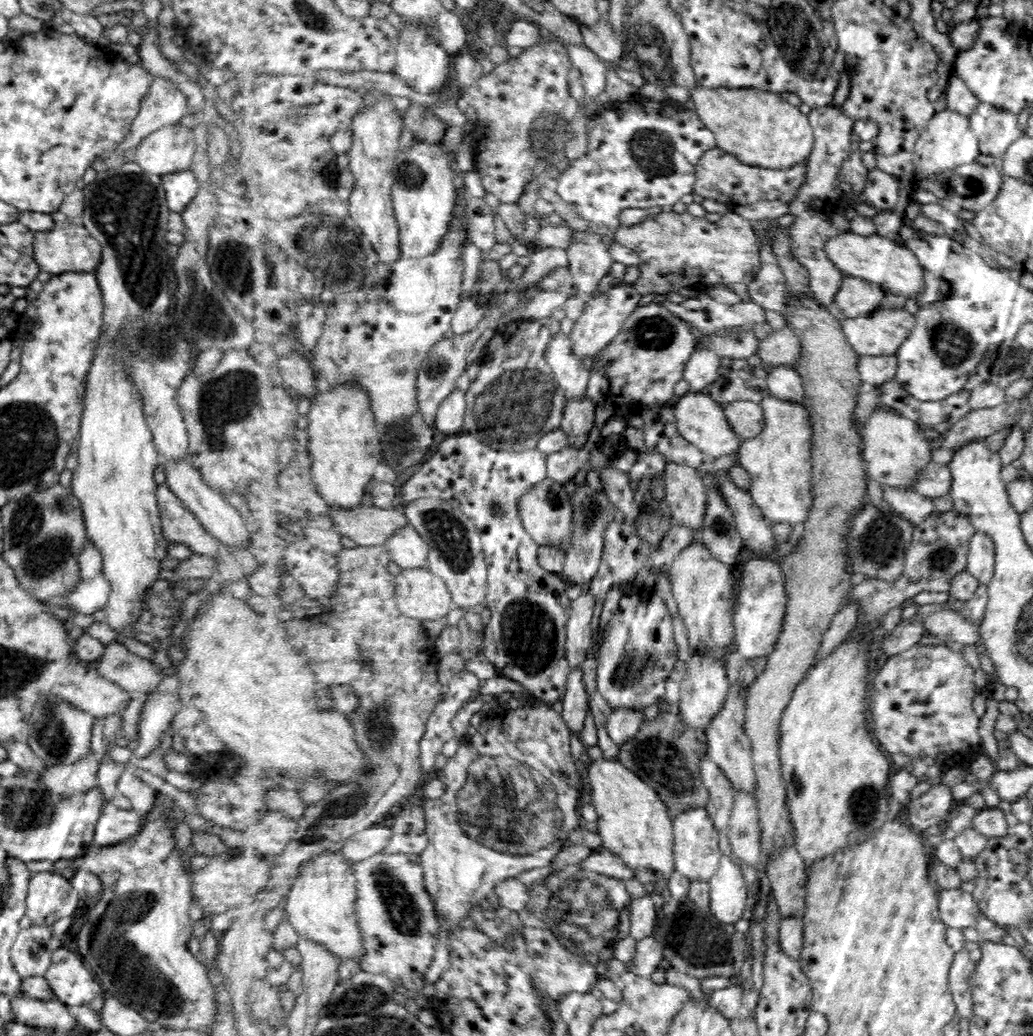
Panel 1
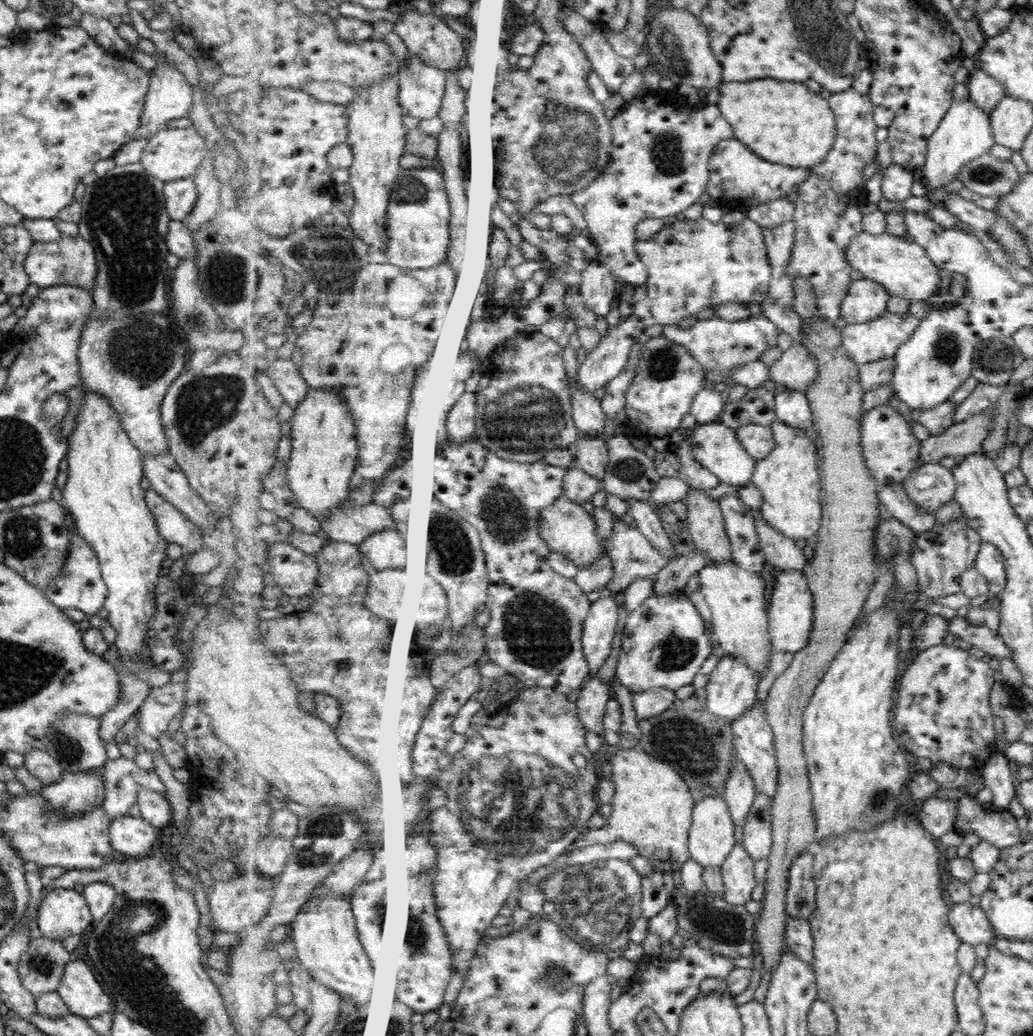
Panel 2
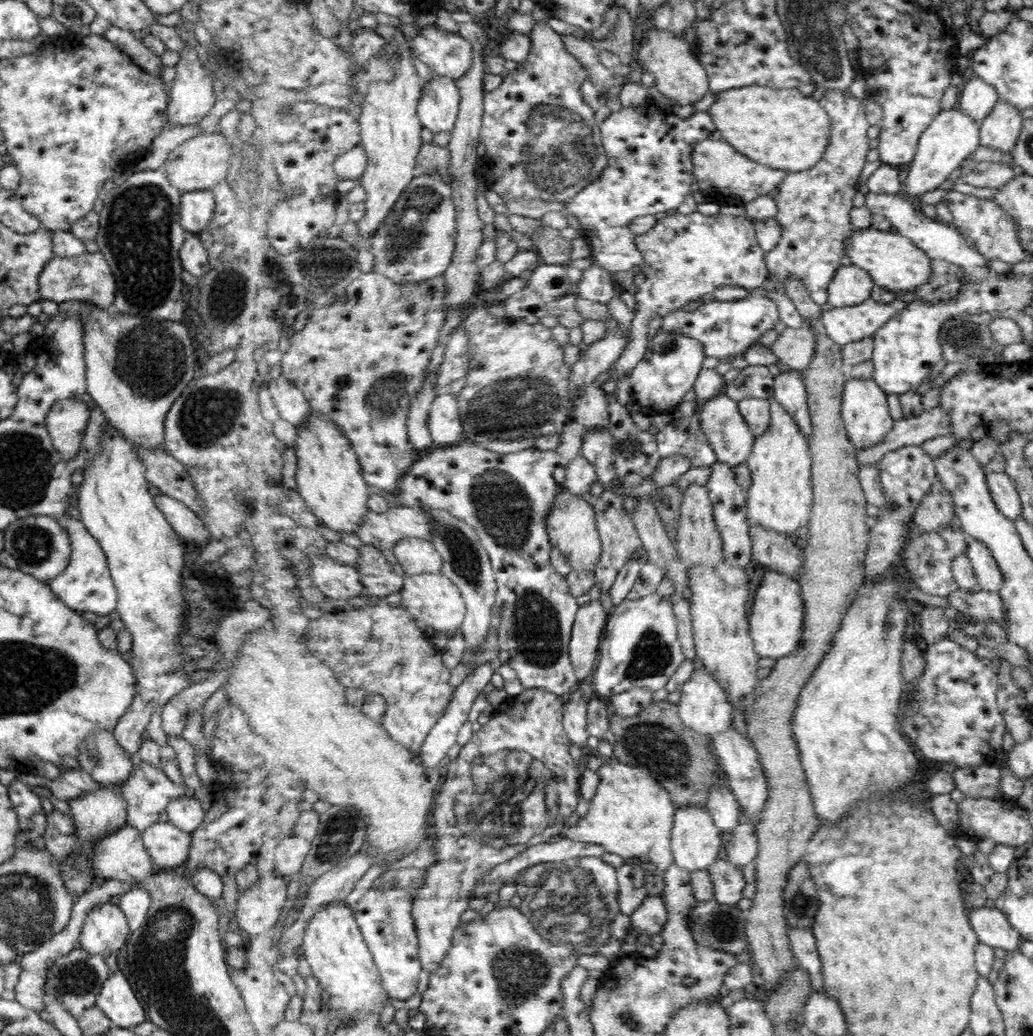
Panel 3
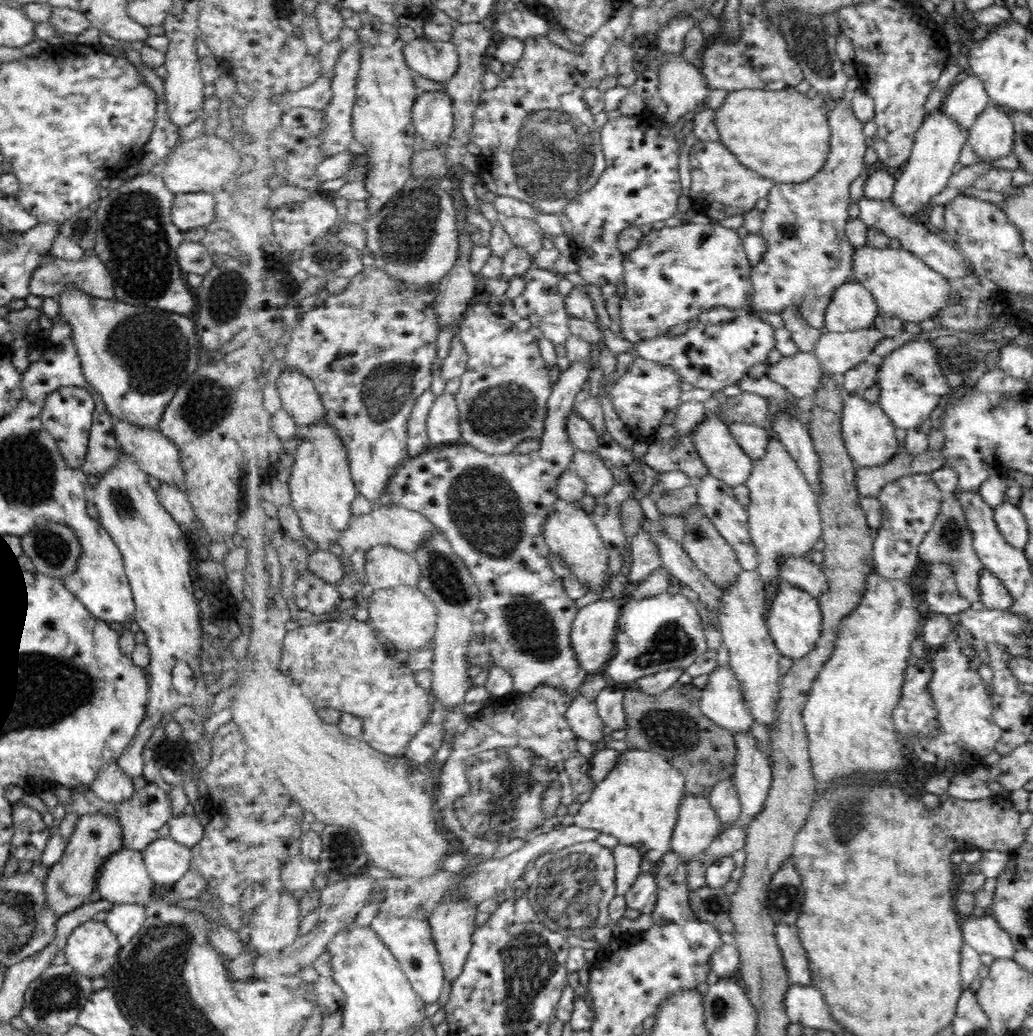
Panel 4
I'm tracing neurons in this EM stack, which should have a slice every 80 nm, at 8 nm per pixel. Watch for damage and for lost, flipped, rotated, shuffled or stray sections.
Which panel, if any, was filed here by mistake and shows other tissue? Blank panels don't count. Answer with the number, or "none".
none

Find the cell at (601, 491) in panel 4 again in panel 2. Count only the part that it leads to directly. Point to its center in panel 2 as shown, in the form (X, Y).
(593, 456)

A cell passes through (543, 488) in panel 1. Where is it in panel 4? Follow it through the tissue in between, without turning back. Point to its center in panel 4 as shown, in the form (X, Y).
(572, 533)

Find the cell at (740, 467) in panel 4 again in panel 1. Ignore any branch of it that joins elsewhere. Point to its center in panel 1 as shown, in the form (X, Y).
(701, 417)

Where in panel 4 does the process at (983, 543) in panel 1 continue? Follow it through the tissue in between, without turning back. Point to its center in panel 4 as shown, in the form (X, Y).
(994, 594)

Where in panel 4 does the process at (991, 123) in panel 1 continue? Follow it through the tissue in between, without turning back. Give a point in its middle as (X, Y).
(994, 136)

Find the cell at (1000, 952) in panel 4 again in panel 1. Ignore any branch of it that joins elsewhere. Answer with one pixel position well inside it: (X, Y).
(959, 909)

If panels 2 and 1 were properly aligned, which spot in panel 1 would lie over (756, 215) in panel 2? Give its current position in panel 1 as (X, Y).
(743, 213)

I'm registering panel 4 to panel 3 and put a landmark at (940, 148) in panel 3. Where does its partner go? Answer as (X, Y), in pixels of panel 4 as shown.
(933, 148)

